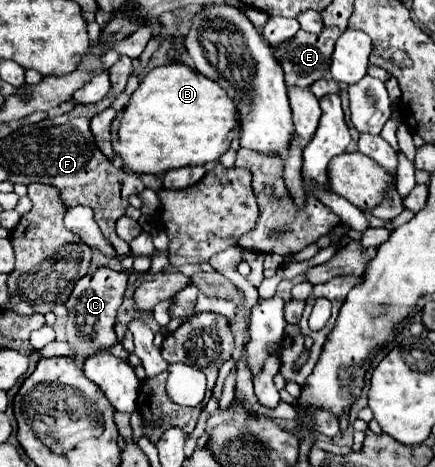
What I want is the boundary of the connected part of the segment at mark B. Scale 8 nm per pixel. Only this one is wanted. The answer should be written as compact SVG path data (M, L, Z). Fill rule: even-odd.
M170 63L146 73L140 87L132 93L128 107L122 113L118 127L116 155L128 171L164 175L166 189L186 189L198 183L206 169L178 169L186 165L216 163L230 149L230 143L240 137L236 105L226 91L212 79L200 75L184 63ZM172 169L172 171L170 171Z

